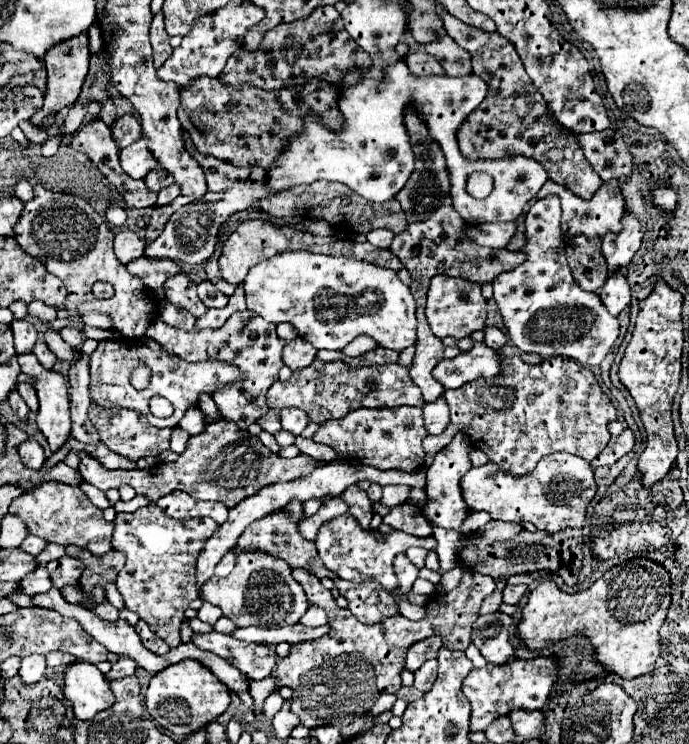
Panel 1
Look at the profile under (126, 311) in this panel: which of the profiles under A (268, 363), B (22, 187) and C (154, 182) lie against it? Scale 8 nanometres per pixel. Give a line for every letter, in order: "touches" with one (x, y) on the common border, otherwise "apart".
A: touches (149, 327)
B: touches (32, 196)
C: apart

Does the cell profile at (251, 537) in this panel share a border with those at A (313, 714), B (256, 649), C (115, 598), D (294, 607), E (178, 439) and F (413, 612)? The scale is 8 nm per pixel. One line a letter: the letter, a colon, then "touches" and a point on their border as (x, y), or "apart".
A: touches (307, 569)
B: apart
C: apart
D: touches (267, 554)
E: apart
F: touches (321, 559)

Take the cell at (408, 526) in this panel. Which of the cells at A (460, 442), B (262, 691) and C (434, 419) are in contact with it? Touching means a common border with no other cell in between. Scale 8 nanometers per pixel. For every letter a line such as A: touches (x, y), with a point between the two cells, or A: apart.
A: touches (425, 517)
B: apart
C: apart

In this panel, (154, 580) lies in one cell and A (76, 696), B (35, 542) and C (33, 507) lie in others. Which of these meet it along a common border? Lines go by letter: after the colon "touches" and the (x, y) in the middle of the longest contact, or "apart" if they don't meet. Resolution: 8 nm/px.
A: apart
B: apart
C: touches (111, 536)

